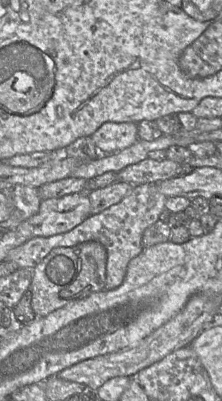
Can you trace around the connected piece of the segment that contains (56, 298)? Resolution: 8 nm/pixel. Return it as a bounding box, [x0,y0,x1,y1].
[29,241,107,317]

